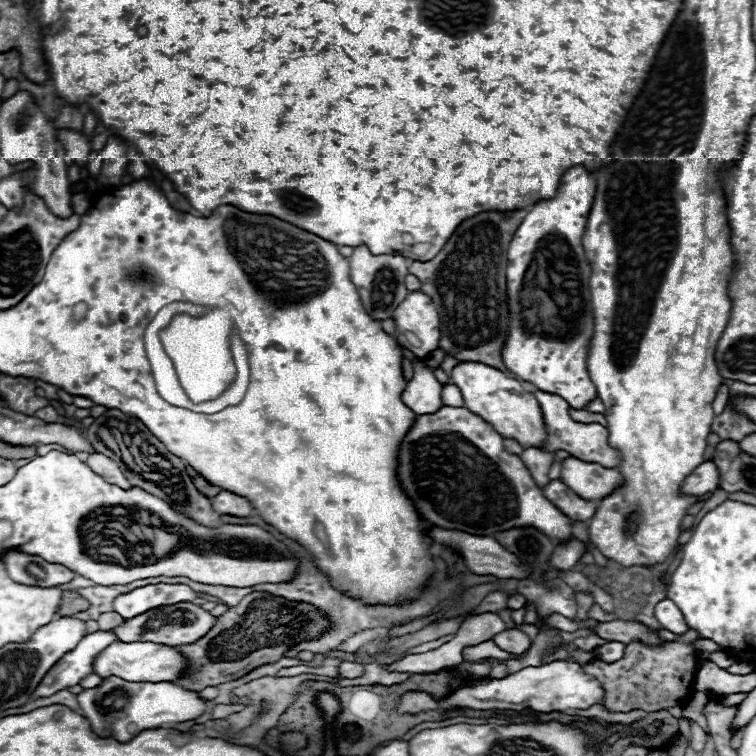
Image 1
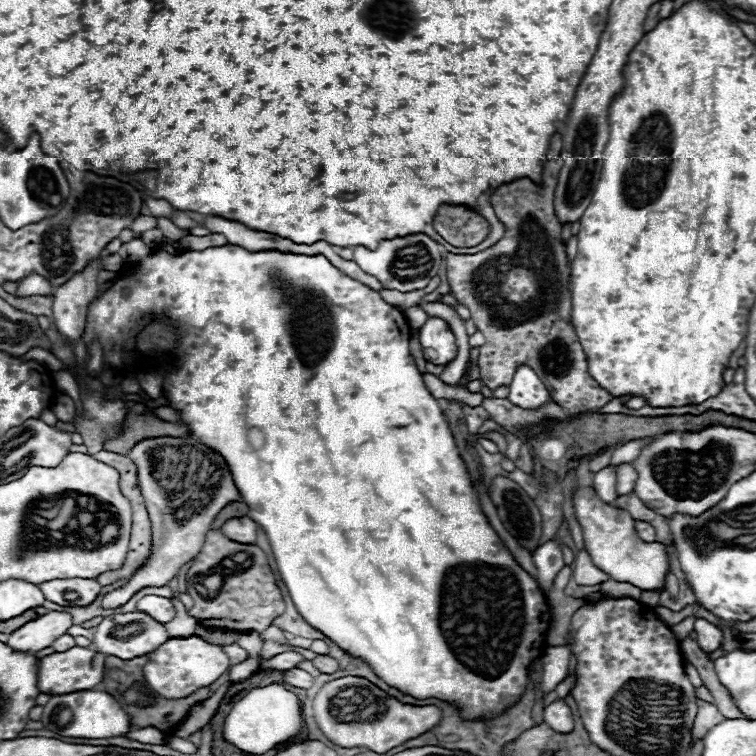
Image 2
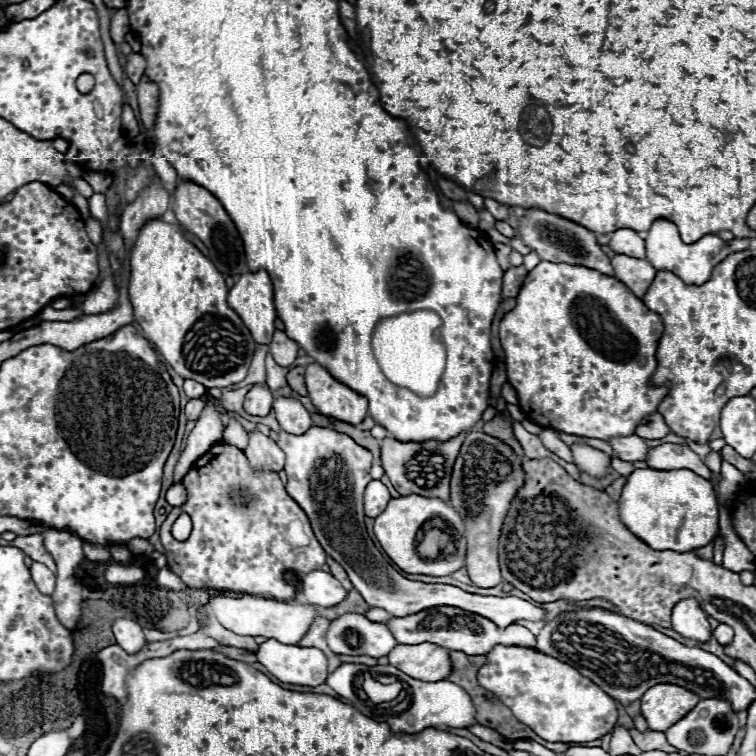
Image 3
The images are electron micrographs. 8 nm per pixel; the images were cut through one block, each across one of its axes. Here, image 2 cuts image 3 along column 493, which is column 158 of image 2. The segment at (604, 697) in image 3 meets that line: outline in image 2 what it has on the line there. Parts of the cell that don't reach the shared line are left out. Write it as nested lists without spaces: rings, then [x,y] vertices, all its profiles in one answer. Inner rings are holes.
[[[200,636],[170,638],[158,650],[150,652],[150,656],[152,656],[150,662],[144,666],[144,678],[150,684],[150,688],[164,698],[184,698],[192,694],[192,690],[210,686],[230,668],[230,662],[224,650],[216,644],[202,640]]]

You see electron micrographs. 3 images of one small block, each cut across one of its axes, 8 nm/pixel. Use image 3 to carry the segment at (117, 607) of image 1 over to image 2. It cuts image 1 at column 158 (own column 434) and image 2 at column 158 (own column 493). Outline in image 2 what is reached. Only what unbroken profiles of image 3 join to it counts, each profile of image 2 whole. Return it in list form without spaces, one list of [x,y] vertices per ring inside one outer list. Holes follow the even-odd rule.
[[[148,594],[148,596],[144,596],[142,600],[138,600],[136,608],[138,608],[140,612],[150,614],[154,620],[158,620],[158,622],[162,622],[162,624],[170,622],[170,620],[174,618],[174,614],[176,614],[170,598],[154,596],[154,594]]]

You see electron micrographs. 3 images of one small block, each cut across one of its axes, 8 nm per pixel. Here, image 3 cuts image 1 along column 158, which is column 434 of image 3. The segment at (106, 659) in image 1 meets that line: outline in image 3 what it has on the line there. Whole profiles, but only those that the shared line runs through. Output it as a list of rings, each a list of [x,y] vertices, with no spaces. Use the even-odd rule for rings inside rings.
[[[430,642],[398,644],[388,654],[388,660],[390,666],[424,682],[444,680],[452,670],[448,650]]]

